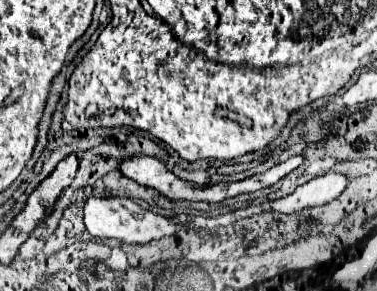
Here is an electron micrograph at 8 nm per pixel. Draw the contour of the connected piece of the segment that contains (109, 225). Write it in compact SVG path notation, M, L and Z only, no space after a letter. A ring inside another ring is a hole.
M89 196L85 202L85 226L87 232L95 238L115 238L127 244L145 244L149 240L159 240L165 236L176 234L176 229L181 226L174 223L170 218L149 212L145 208L141 208L139 204L135 204L131 198L97 198L97 196Z

